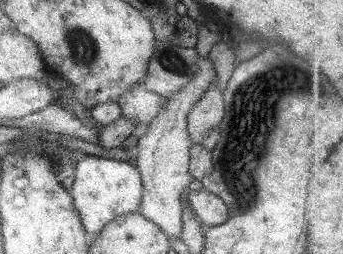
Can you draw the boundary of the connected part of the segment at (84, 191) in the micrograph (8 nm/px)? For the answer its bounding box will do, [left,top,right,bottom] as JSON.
[71,154,143,238]

